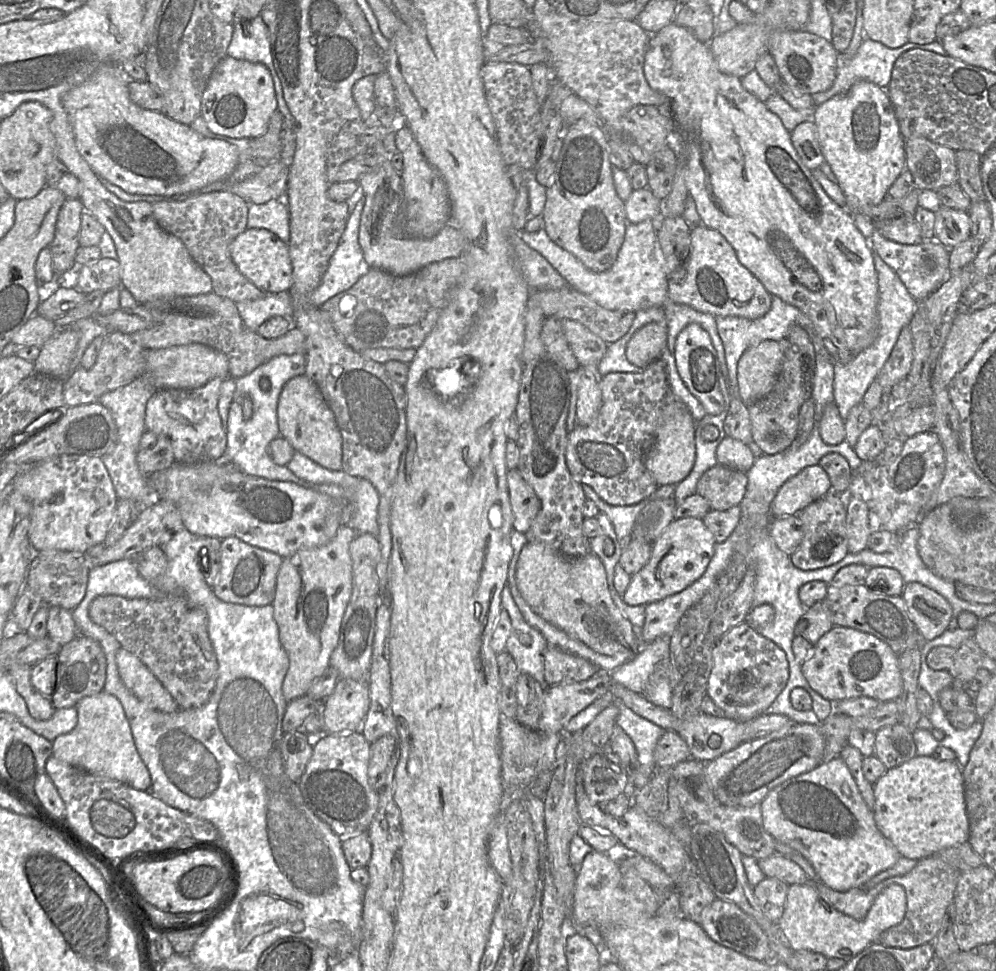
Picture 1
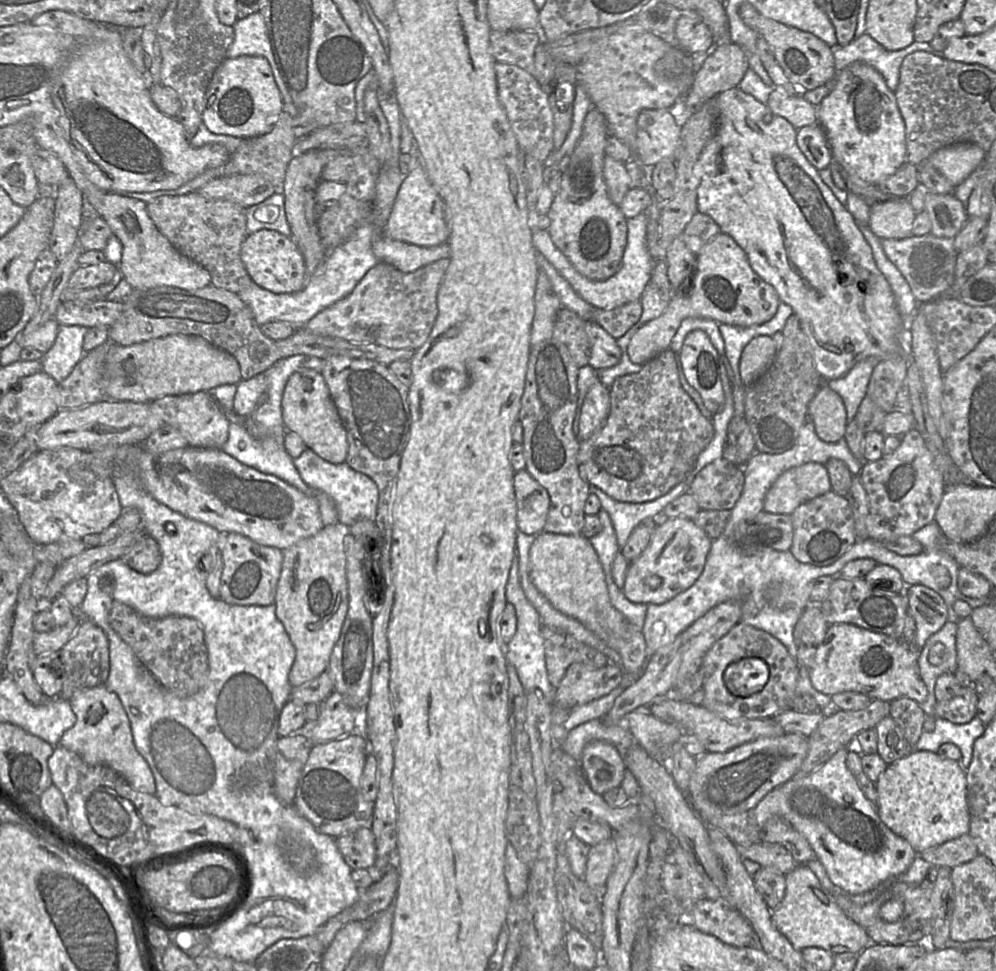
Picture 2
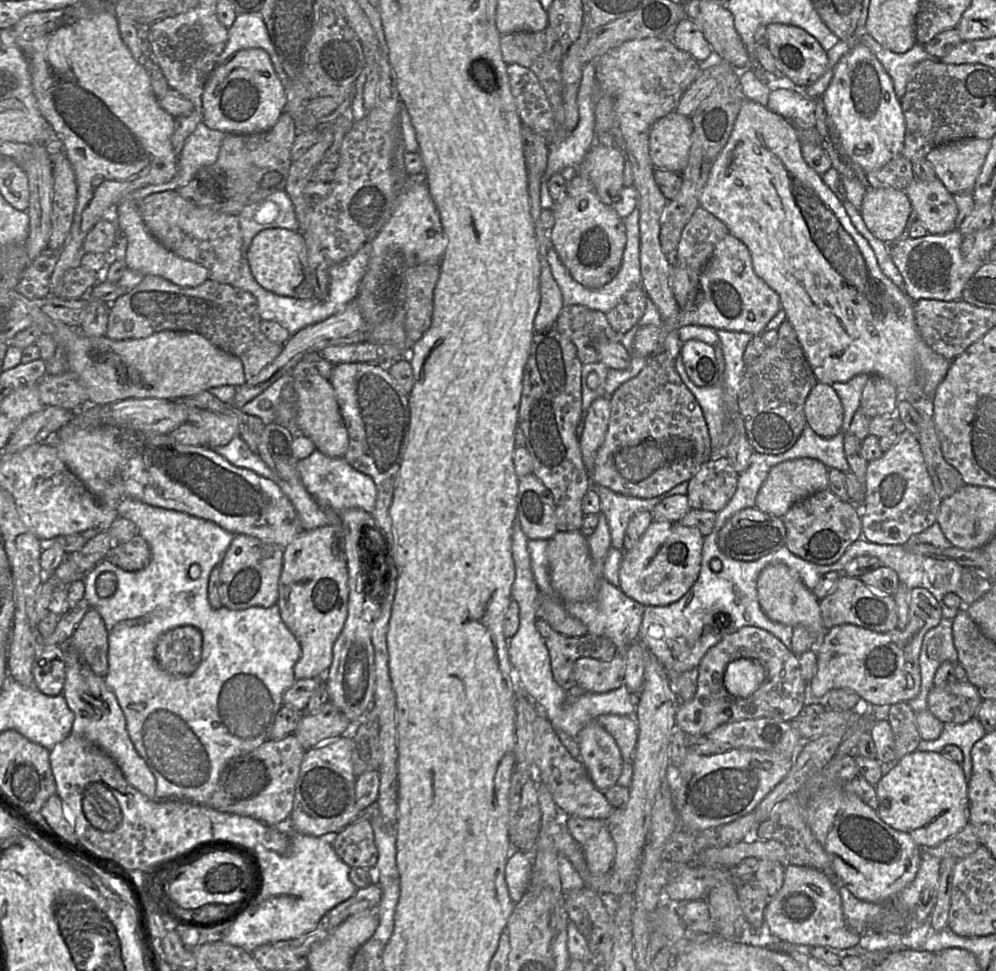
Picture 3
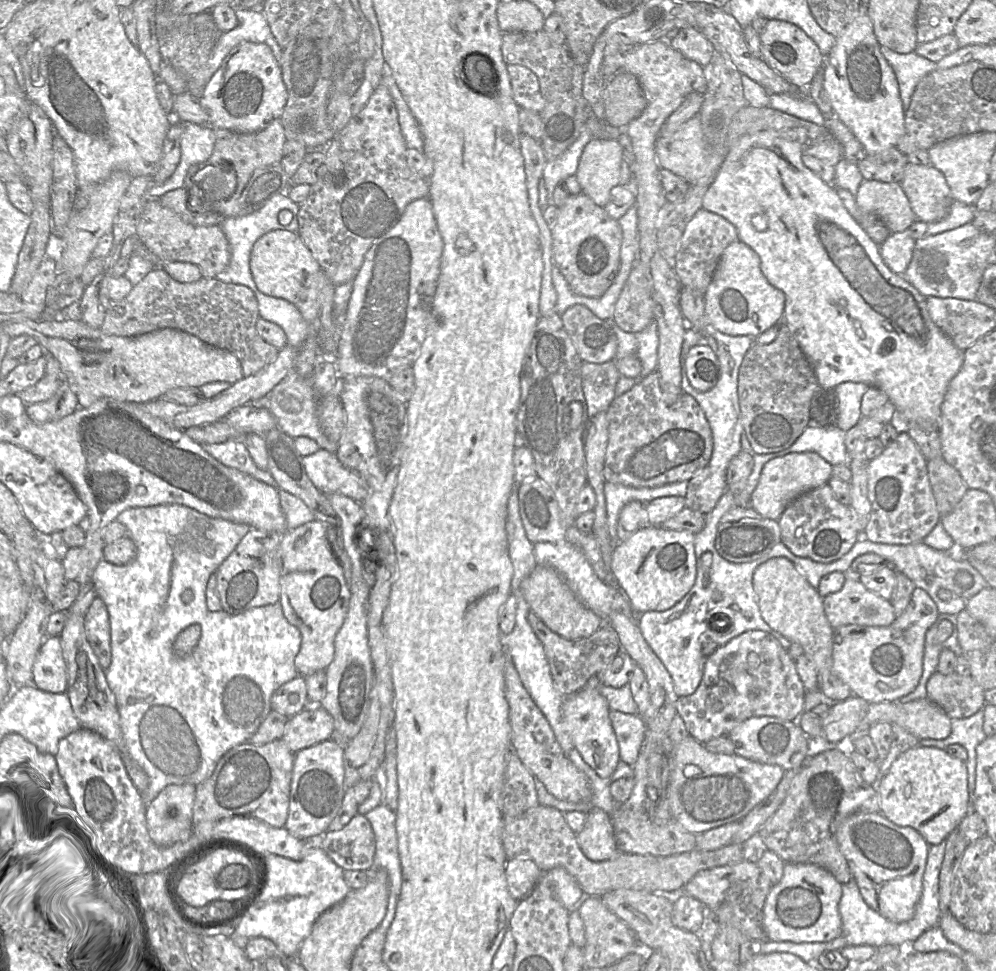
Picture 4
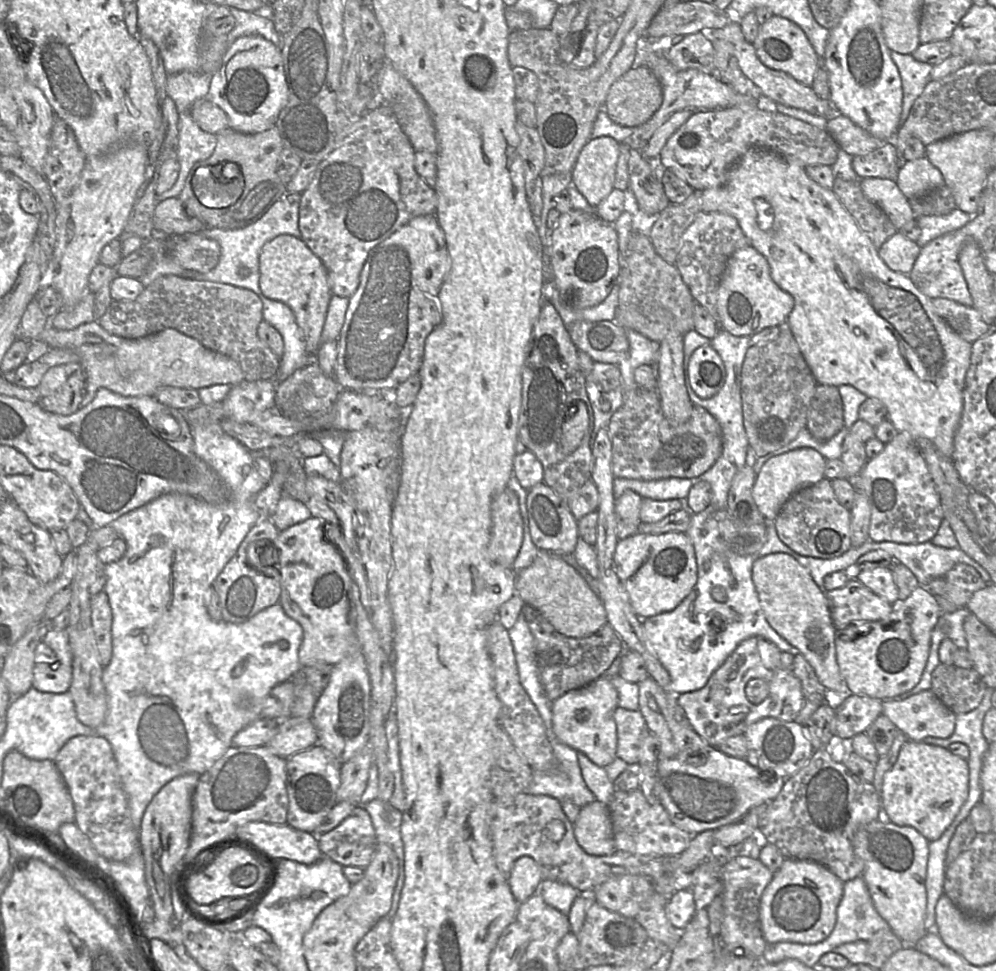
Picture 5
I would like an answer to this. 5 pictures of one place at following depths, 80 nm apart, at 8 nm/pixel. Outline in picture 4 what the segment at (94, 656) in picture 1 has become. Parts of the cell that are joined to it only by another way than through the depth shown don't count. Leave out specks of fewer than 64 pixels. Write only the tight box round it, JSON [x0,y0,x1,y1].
[84,596,111,671]

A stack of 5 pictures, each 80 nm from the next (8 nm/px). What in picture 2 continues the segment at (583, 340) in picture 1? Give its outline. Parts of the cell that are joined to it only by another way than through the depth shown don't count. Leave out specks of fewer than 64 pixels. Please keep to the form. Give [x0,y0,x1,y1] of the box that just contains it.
[586,322,622,371]

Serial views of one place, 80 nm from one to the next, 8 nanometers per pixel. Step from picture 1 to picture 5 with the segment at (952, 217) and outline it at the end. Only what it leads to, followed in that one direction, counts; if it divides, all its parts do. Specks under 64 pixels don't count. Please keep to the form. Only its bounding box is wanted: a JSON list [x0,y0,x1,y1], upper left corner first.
[895,156,945,201]

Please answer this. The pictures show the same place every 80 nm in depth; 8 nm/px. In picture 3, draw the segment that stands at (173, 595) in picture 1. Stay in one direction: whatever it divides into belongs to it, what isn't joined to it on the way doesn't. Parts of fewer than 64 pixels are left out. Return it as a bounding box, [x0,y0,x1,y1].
[104,535,203,677]

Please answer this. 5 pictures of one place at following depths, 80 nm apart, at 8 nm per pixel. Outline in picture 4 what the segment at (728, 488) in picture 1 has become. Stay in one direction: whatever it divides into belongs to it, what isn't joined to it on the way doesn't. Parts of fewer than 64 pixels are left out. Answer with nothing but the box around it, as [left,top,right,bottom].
[685,466,727,514]

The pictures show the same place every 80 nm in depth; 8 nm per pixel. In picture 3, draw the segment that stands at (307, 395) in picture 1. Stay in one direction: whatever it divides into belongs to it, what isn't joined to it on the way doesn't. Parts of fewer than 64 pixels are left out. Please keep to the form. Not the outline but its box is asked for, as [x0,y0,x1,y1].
[291,359,349,458]

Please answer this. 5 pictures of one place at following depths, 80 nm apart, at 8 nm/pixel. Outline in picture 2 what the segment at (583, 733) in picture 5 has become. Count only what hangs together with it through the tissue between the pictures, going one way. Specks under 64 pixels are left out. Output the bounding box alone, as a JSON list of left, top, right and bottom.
[581,741,627,795]

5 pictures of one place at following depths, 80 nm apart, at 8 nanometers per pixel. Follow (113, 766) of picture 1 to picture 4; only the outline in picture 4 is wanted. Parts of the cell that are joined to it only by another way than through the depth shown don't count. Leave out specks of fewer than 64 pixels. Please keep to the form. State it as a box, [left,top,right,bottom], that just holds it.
[59,615,149,793]

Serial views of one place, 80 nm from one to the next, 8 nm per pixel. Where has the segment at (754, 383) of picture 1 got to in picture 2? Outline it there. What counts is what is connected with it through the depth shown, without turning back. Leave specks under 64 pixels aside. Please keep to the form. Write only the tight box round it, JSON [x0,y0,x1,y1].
[740,336,777,387]

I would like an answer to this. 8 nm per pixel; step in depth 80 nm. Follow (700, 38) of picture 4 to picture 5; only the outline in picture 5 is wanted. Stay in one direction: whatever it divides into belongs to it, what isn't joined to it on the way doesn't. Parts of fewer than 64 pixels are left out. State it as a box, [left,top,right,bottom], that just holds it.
[667,32,715,74]

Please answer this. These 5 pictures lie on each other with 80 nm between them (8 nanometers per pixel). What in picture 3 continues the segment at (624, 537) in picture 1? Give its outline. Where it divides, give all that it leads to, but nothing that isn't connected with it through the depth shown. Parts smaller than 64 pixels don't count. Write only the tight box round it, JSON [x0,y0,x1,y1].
[592,481,689,551]

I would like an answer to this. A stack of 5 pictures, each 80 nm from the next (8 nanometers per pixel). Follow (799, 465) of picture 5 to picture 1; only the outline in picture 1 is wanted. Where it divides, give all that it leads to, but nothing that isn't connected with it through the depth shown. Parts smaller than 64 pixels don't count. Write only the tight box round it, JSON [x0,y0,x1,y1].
[770,464,832,517]

